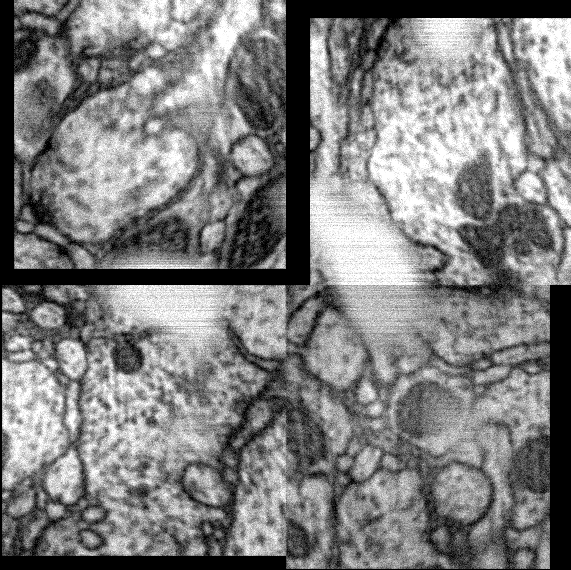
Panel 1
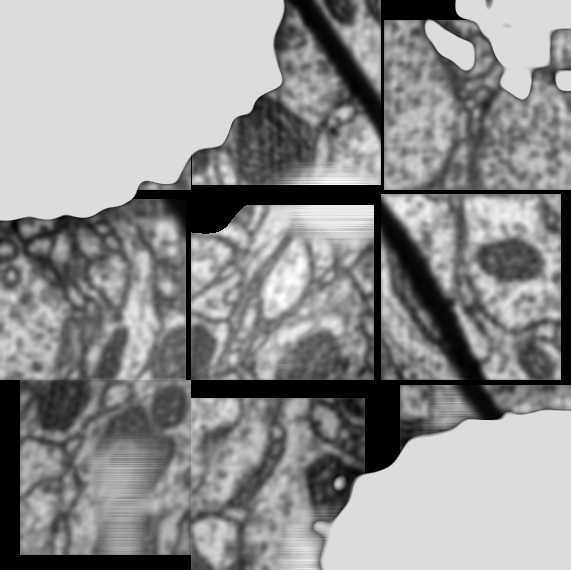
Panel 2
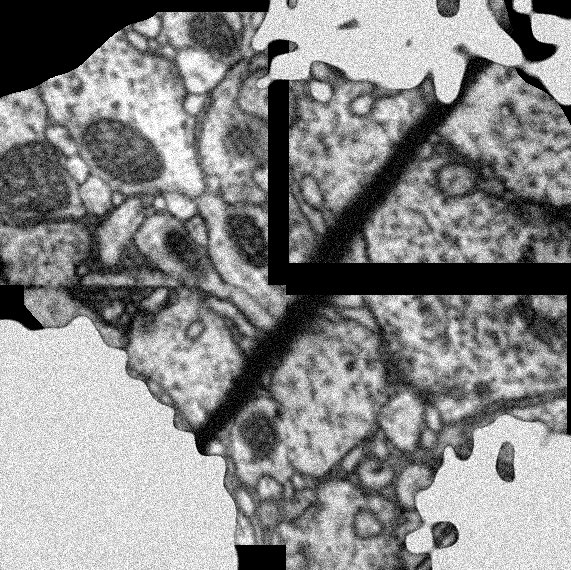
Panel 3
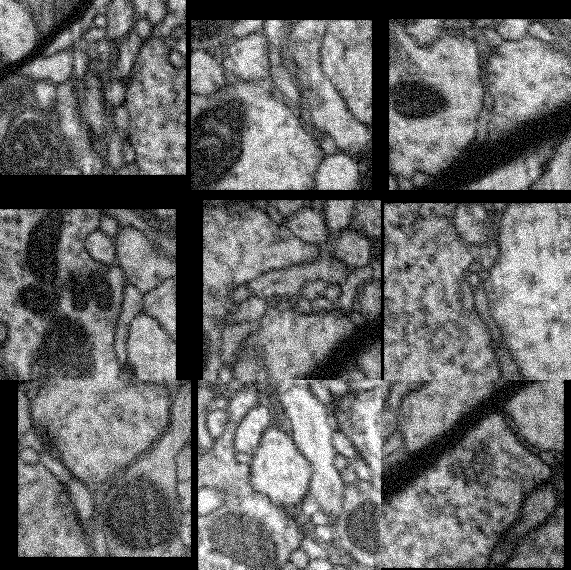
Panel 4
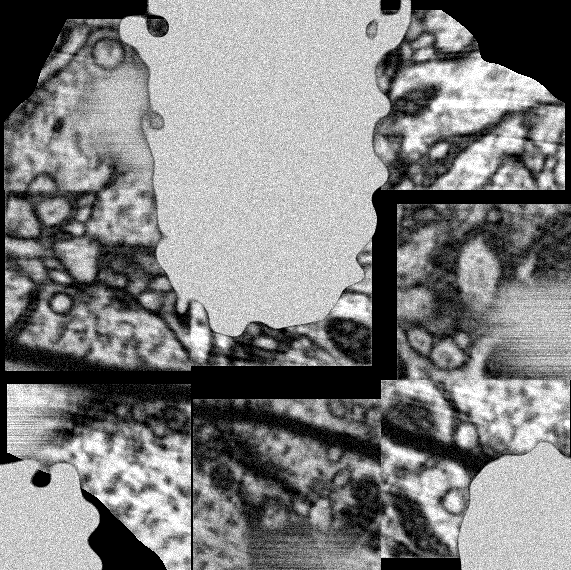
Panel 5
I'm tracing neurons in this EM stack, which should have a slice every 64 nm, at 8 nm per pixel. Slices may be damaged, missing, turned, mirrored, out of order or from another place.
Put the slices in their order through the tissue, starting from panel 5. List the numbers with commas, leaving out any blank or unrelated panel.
5, 3, 2, 1, 4

